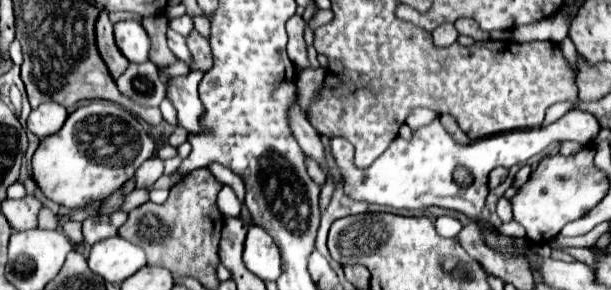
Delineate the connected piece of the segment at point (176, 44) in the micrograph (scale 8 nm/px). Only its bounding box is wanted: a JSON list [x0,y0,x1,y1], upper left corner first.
[167,30,185,60]

